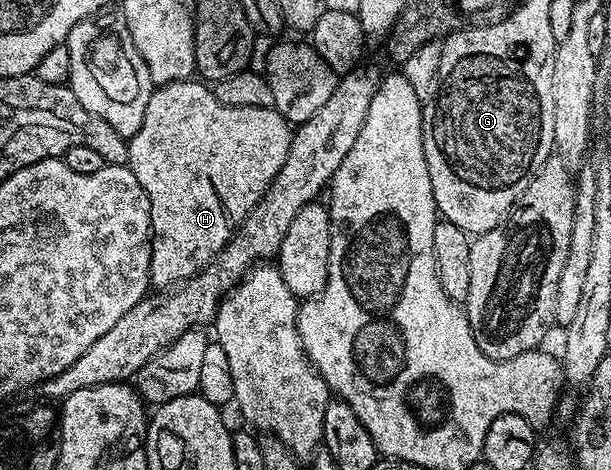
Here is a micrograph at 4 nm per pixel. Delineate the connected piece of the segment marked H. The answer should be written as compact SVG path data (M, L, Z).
M187 80L169 82L150 93L144 124L128 141L129 168L140 180L150 205L150 285L155 291L166 292L195 278L234 239L234 233L280 172L290 151L292 126L268 106L222 106L205 81Z

